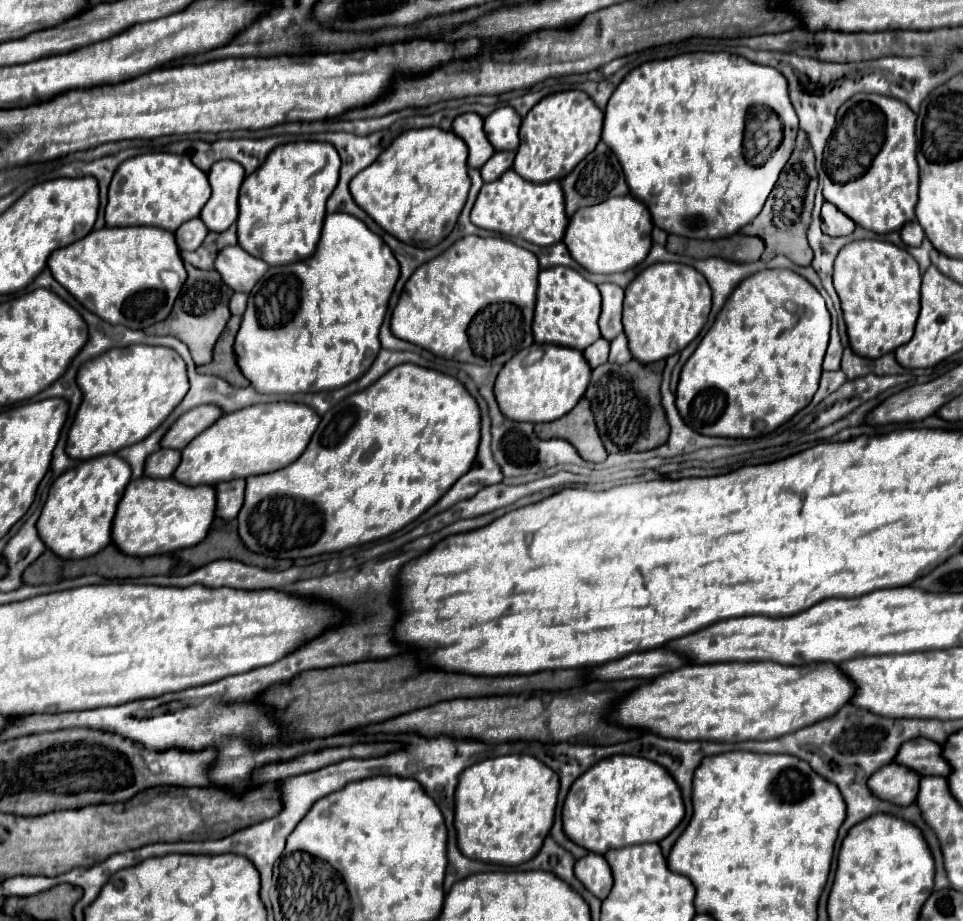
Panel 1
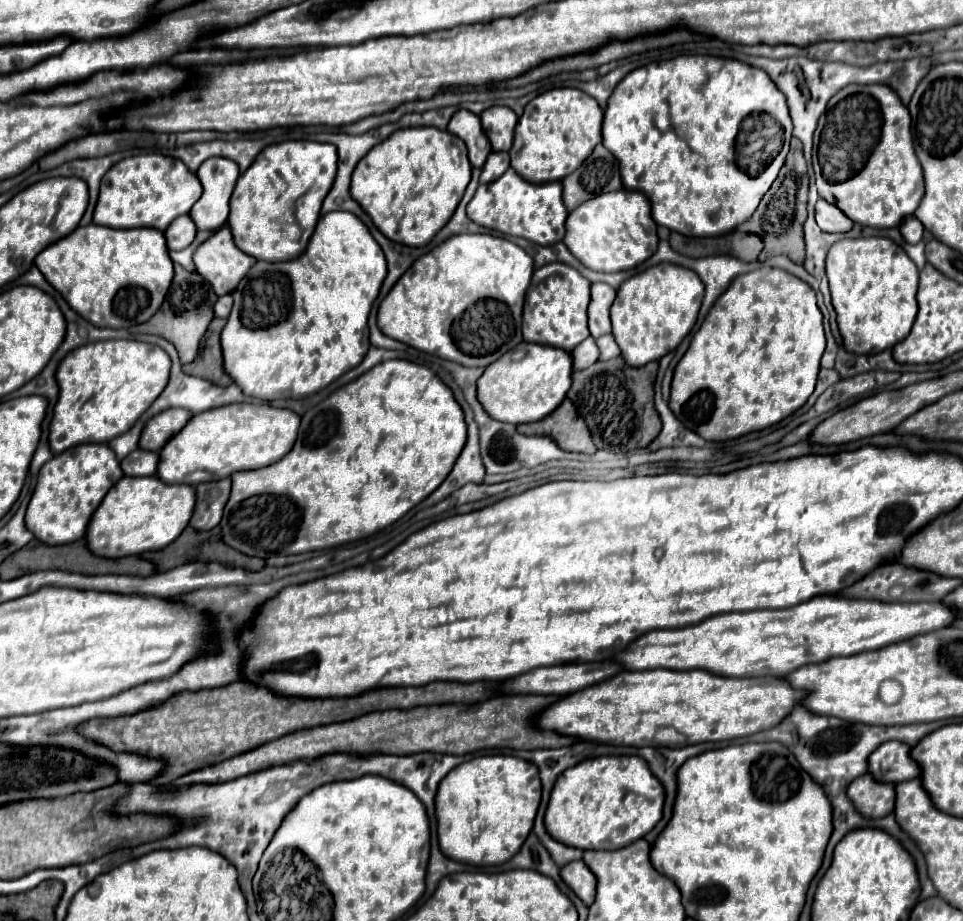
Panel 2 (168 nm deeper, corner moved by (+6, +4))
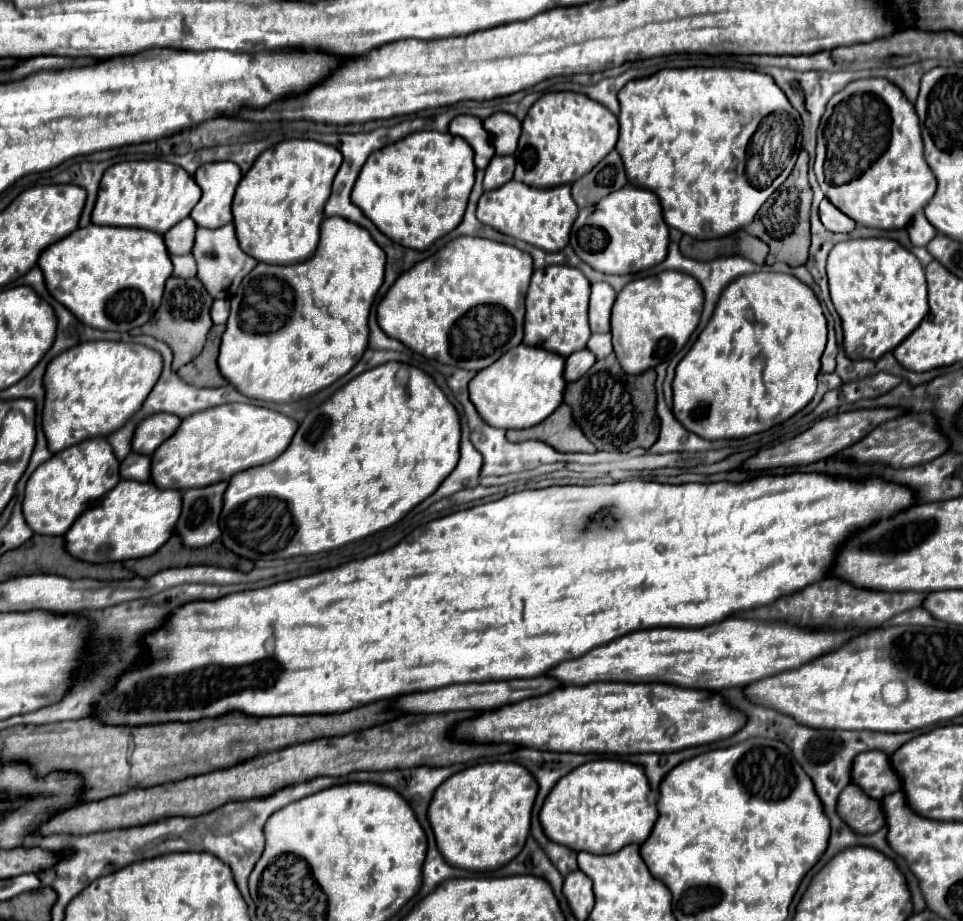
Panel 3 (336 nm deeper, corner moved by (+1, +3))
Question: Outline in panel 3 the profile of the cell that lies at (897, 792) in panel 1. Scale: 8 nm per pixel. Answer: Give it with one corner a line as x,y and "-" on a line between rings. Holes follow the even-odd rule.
852,783
838,797
838,815
858,835
876,833
886,825
880,801
866,797
860,787

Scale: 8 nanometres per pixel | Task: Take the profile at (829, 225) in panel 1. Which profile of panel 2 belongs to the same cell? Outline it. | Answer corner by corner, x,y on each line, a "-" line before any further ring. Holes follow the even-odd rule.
823,198
817,200
815,212
817,212
817,224
823,232
849,232
853,226
853,222
837,206
825,202

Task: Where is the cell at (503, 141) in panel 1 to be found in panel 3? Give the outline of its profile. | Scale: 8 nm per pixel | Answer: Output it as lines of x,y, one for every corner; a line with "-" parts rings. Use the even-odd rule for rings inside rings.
494,113
484,121
484,129
490,133
496,155
514,155
520,137
520,121
510,113

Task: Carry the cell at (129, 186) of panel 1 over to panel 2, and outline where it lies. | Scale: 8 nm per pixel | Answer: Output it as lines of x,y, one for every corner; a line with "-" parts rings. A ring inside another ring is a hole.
137,154
123,158
103,176
93,222
113,228
151,226
165,232
175,218
189,214
201,194
199,178
181,160
163,154

